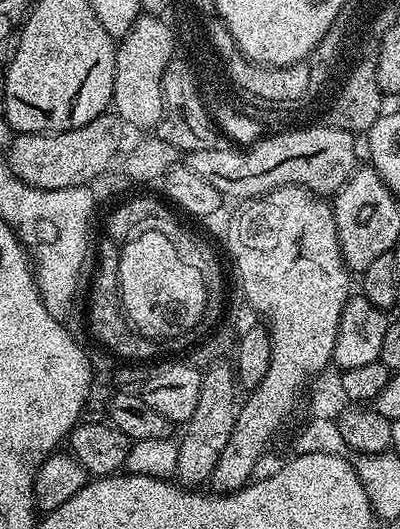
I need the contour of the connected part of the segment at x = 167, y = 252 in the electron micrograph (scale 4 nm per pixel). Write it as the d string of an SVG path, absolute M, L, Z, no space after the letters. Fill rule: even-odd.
M142 232L120 247L118 281L120 305L133 331L139 335L153 341L177 339L200 322L207 299L202 276L178 257L174 245L162 234Z

